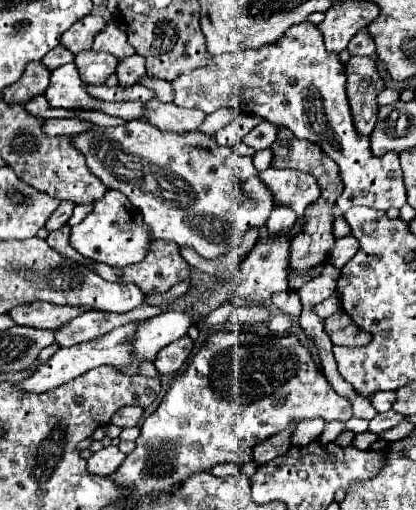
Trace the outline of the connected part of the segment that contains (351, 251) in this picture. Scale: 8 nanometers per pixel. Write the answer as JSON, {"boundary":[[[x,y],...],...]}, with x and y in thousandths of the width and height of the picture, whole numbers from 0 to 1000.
{"boundary":[[[851,463],[808,467],[798,490],[793,490],[793,518],[822,525],[851,498],[861,494],[861,471]]]}

